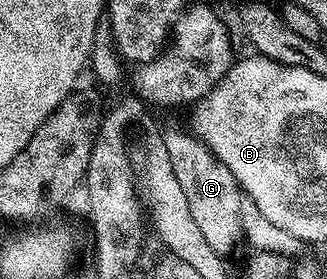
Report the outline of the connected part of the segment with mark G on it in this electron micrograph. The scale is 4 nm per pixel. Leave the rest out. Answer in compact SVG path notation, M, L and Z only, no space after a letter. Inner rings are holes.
M185 132L164 133L171 170L175 170L175 178L187 198L191 218L195 218L195 226L199 226L207 246L211 246L211 250L215 250L218 256L228 258L236 250L237 243L241 244L243 240L239 212L243 197L241 187L235 182L235 174L231 174L231 170L227 170L227 166L223 166L215 154L211 154L202 140Z

